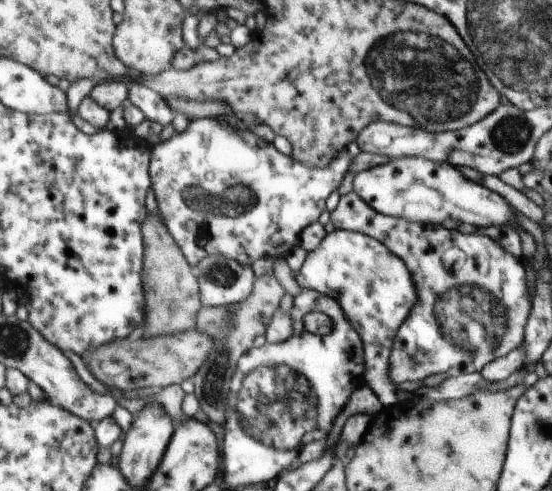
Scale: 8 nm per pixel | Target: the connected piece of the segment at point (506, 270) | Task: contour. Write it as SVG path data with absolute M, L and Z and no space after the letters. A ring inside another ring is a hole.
M353 191L336 196L325 219L331 221L335 230L359 232L381 242L413 275L416 303L401 323L388 357L388 376L395 385L403 381L422 381L434 373L446 372L449 376L458 376L480 372L490 361L503 357L522 345L532 307L532 297L527 292L525 282L523 257L511 255L501 245L479 232L465 235L457 230L444 229L439 224L423 225L383 215Z

